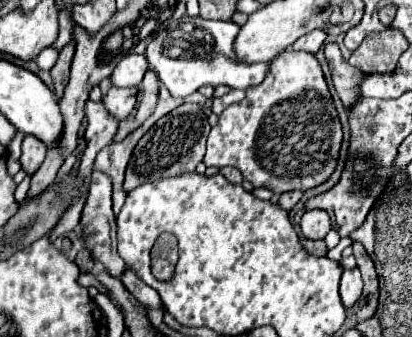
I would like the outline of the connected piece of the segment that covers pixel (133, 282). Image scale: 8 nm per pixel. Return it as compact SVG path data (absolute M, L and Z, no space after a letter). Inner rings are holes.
M125 269L123 271L123 275L121 275L121 281L123 281L123 285L129 289L129 293L133 293L135 295L135 299L139 299L139 303L143 303L147 309L161 309L163 305L161 305L161 299L159 299L159 295L157 295L157 291L155 289L151 289L147 283L143 283L137 275L135 275L135 271L133 269Z

